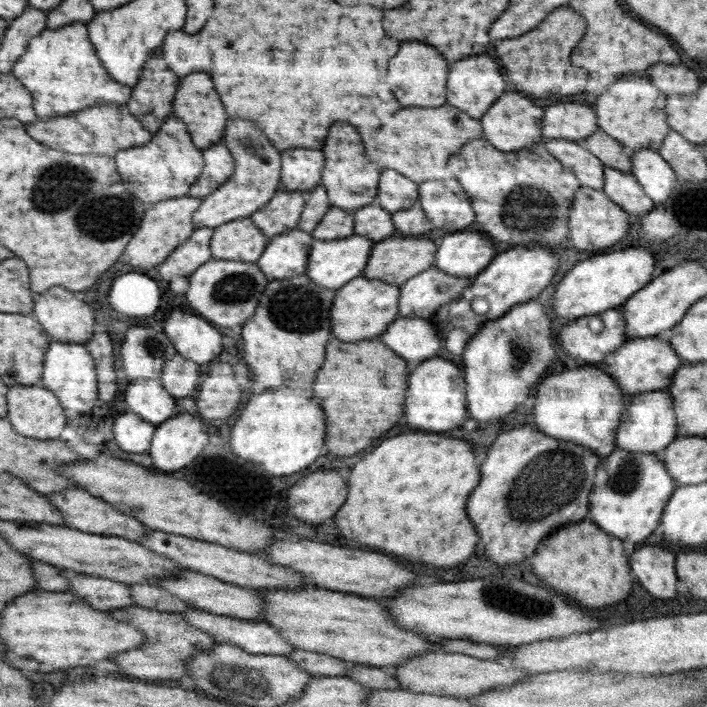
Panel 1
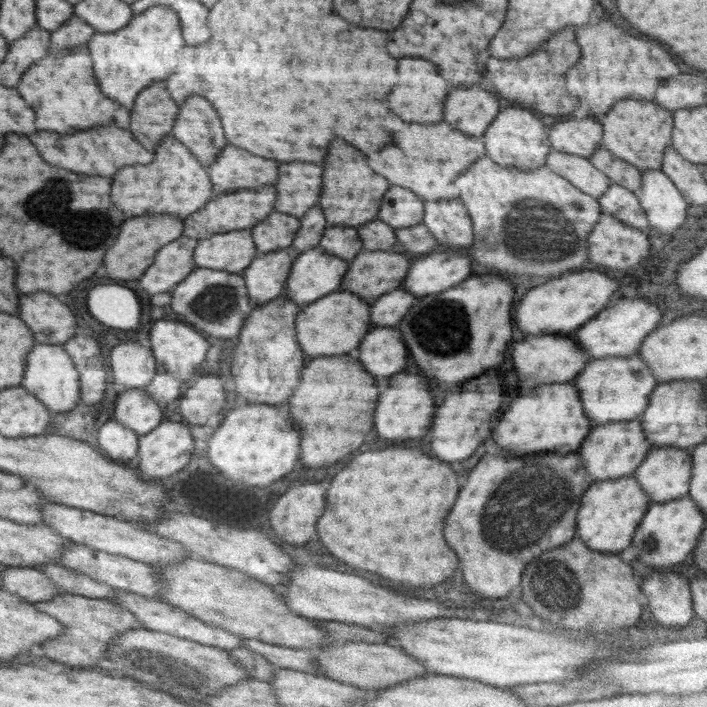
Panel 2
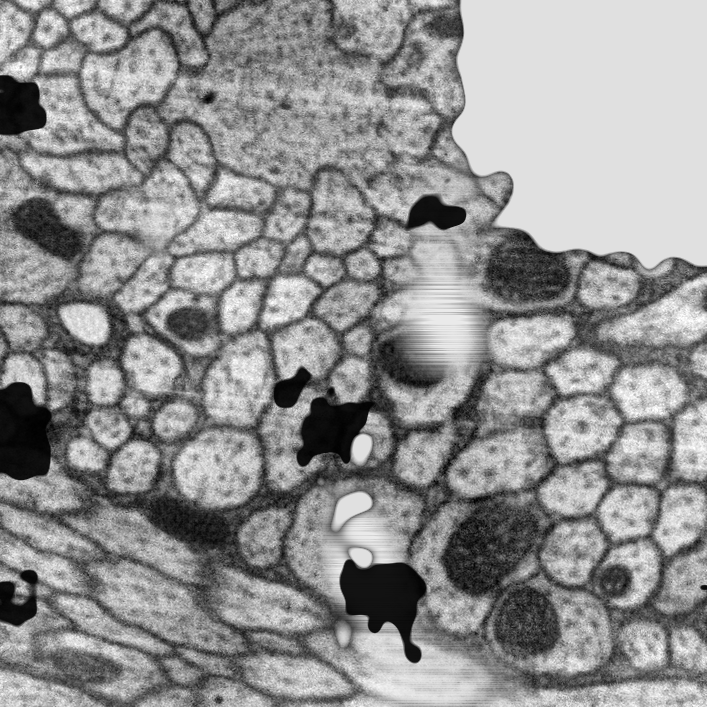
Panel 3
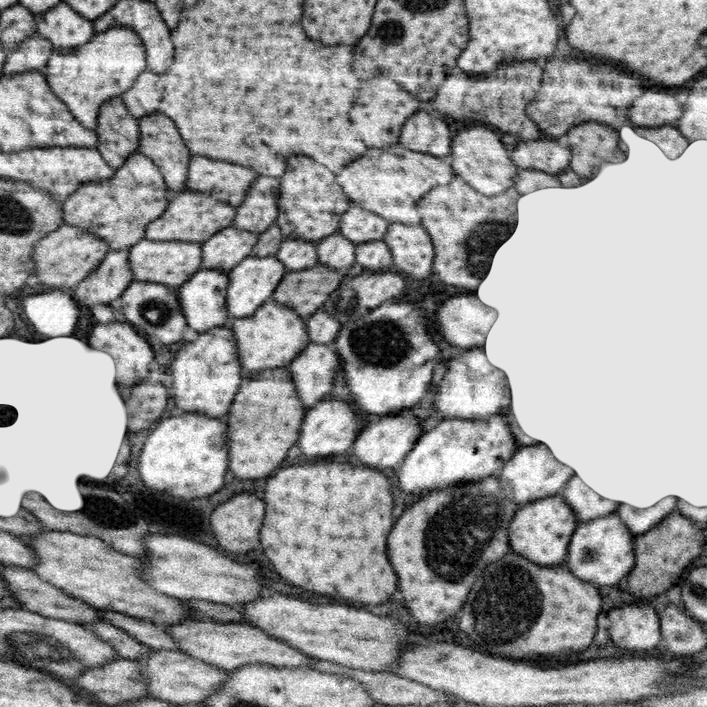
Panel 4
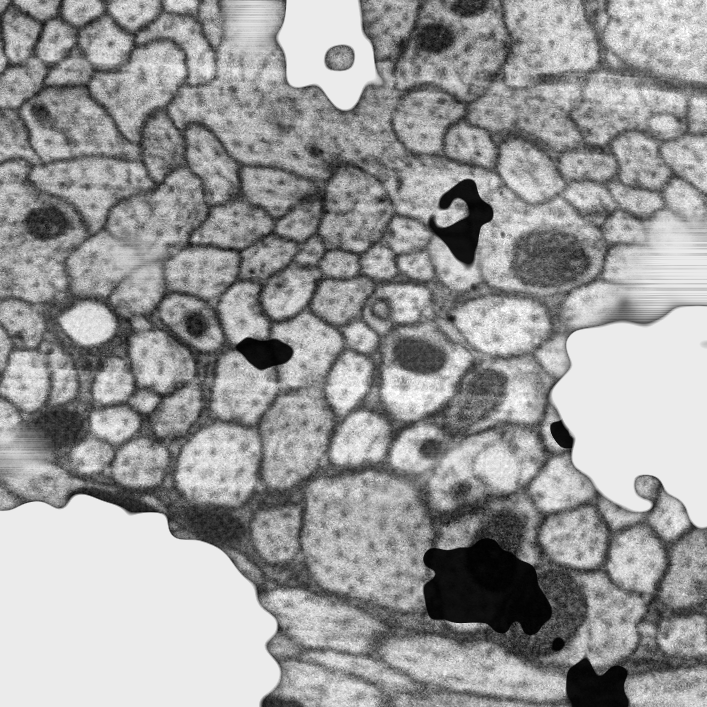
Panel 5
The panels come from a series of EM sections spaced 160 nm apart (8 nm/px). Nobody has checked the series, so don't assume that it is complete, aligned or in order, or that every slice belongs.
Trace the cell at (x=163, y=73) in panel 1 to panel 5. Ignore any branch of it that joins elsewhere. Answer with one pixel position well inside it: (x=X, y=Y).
(x=163, y=148)

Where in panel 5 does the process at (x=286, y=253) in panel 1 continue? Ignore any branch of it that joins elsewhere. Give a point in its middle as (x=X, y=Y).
(x=240, y=308)

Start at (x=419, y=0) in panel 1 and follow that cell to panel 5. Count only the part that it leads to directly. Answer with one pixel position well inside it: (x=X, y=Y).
(x=460, y=43)

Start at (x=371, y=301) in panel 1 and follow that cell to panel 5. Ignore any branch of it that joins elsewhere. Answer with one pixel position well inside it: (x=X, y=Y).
(x=305, y=348)

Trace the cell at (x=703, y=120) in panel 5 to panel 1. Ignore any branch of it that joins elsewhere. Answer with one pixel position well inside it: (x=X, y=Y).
(x=670, y=80)

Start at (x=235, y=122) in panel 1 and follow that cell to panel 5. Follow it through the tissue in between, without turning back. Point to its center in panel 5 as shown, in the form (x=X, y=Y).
(x=237, y=225)

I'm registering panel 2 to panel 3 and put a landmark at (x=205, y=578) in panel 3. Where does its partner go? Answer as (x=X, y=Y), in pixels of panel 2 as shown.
(x=233, y=563)

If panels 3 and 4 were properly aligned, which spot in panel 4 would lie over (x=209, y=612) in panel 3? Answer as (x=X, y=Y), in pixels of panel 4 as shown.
(x=193, y=594)

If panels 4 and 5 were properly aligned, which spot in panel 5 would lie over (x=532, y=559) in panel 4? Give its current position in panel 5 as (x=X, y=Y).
(x=578, y=558)

